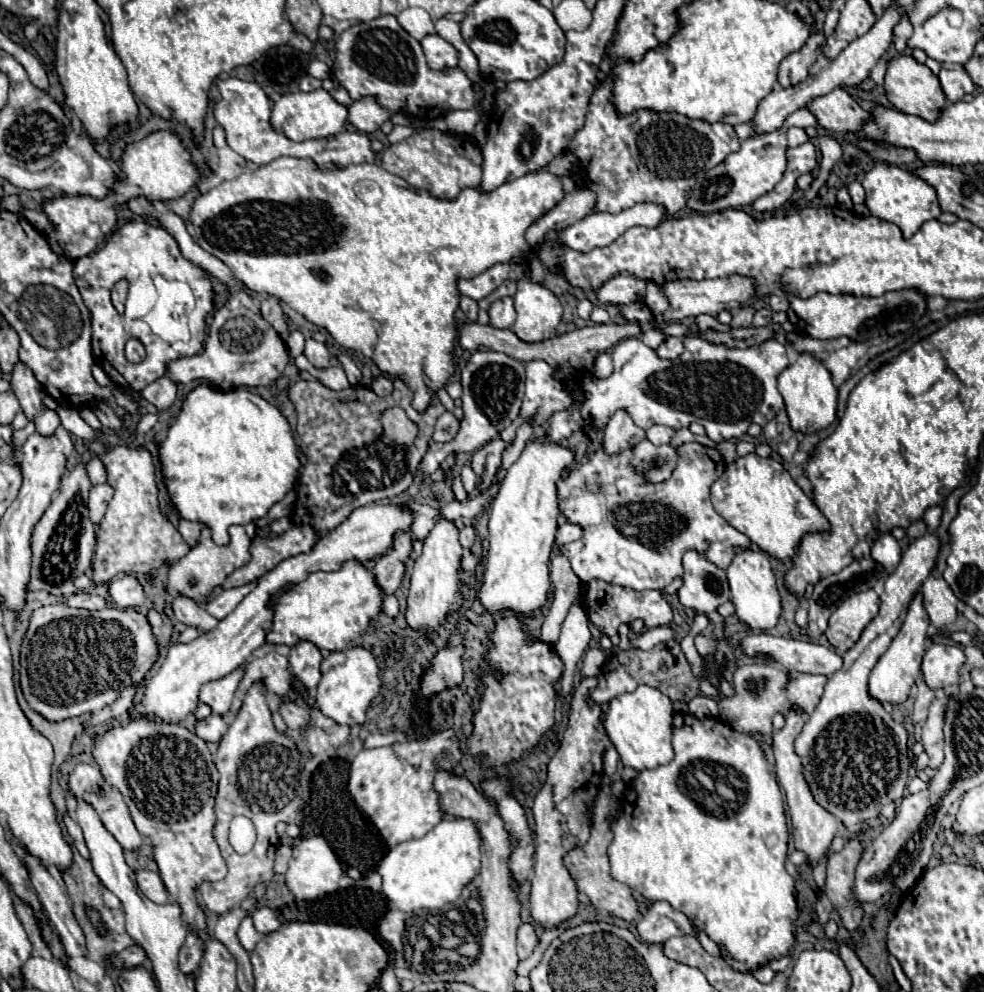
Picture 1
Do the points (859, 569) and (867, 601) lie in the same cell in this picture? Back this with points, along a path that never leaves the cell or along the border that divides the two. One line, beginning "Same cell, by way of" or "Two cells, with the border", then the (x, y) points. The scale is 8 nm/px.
Two cells, with the border (825, 634), (828, 620), (845, 599), (855, 595), (855, 593), (877, 589)

